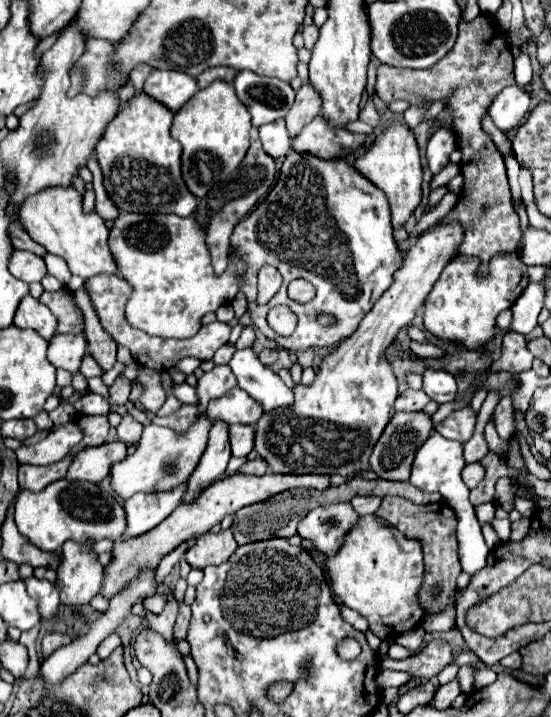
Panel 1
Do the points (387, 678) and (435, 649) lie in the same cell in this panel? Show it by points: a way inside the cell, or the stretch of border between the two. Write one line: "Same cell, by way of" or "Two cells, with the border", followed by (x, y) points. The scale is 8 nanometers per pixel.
Two cells, with the border (381, 669), (407, 672), (408, 674), (410, 674), (410, 676), (413, 676), (414, 678)

